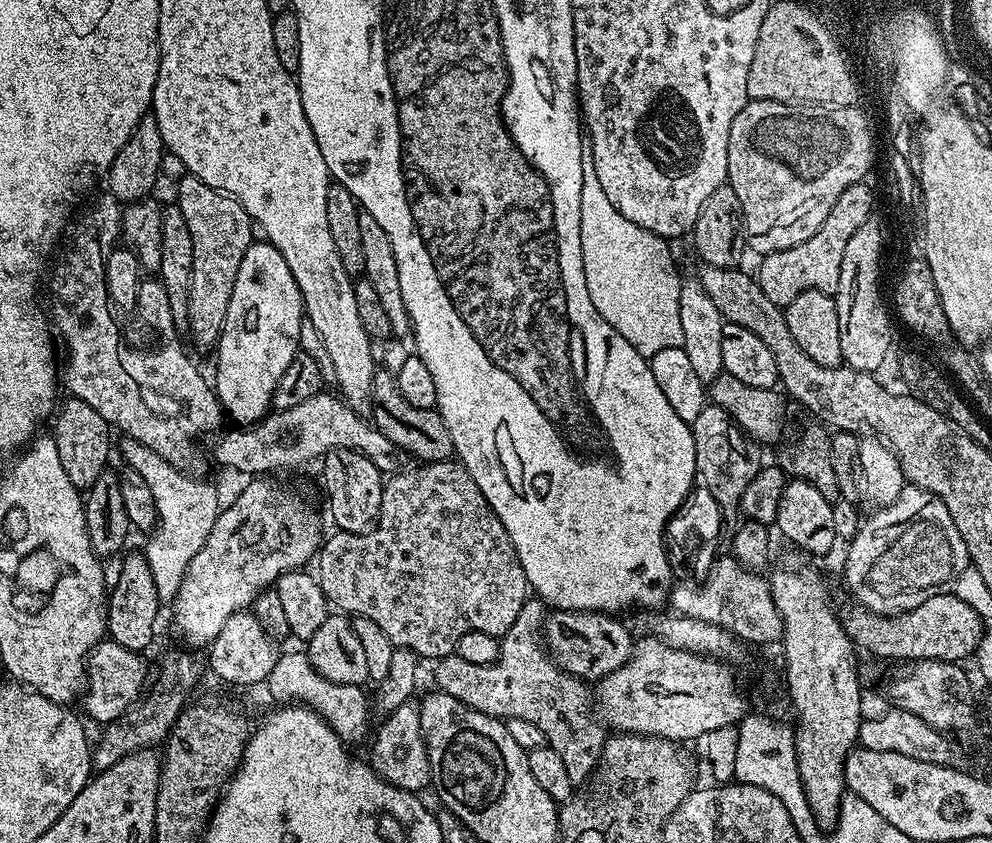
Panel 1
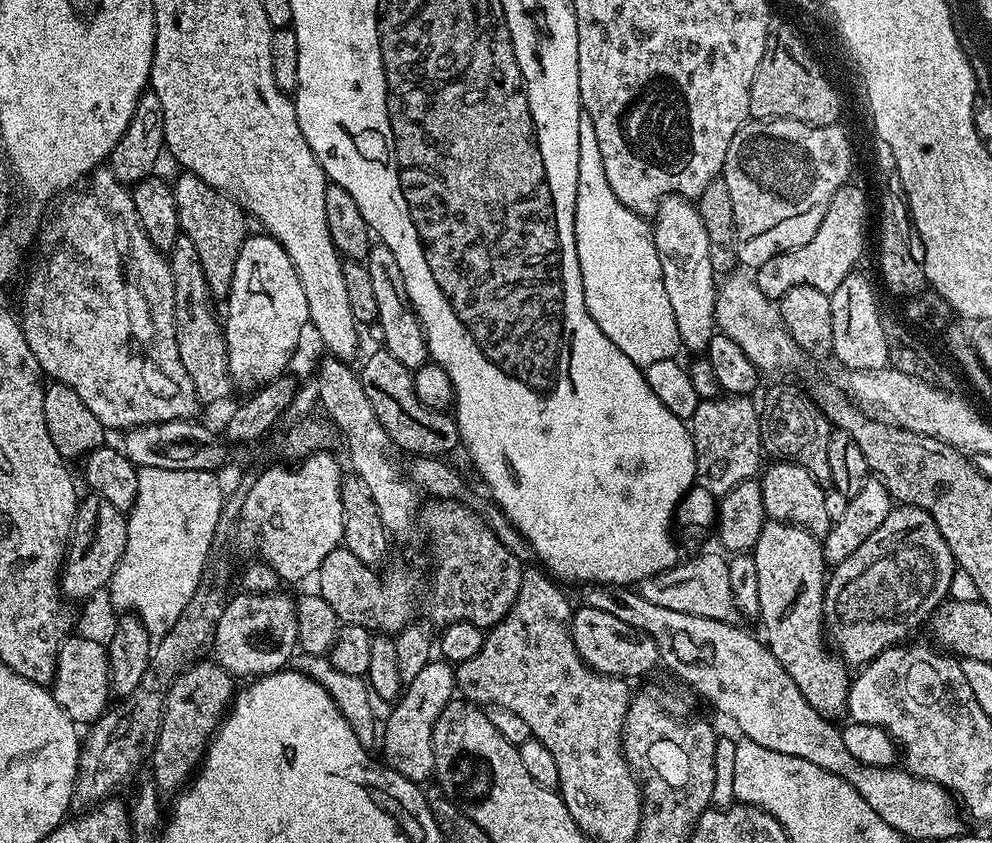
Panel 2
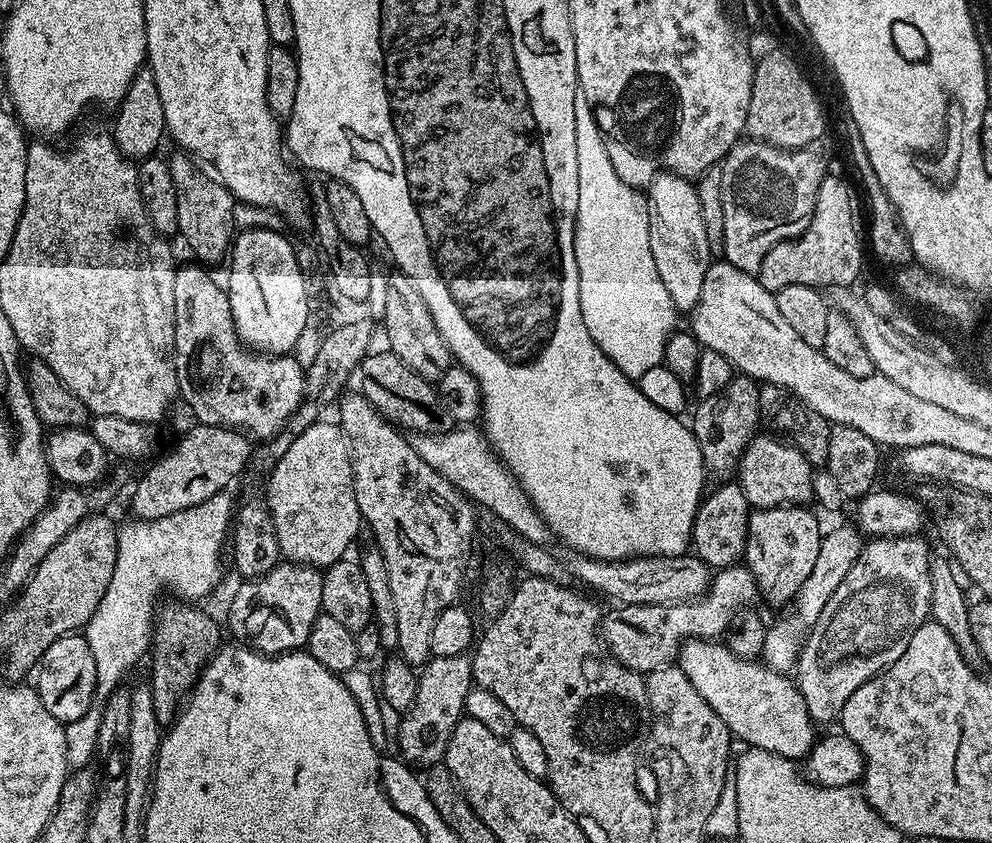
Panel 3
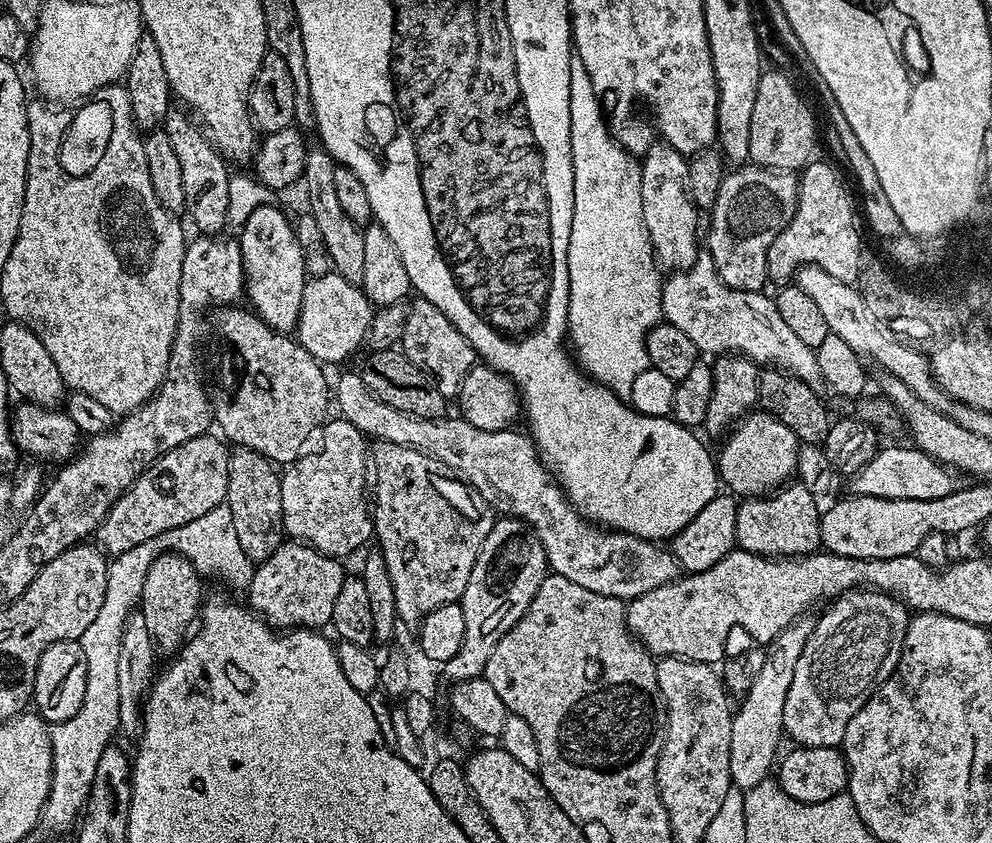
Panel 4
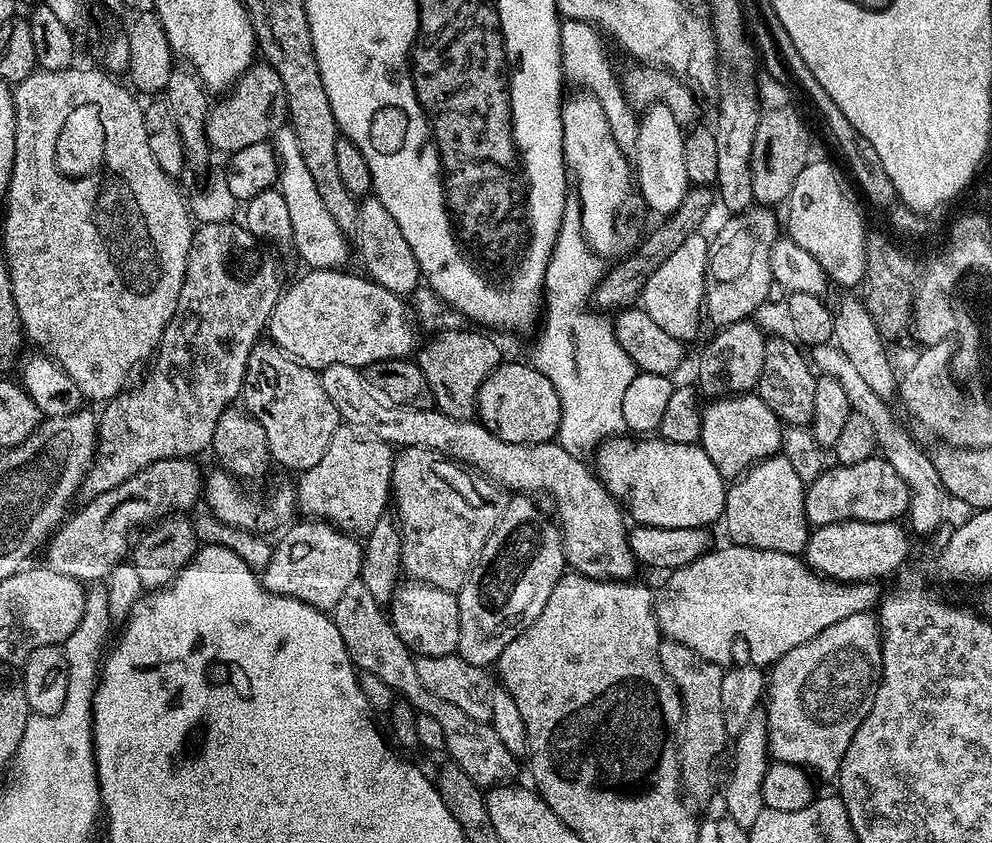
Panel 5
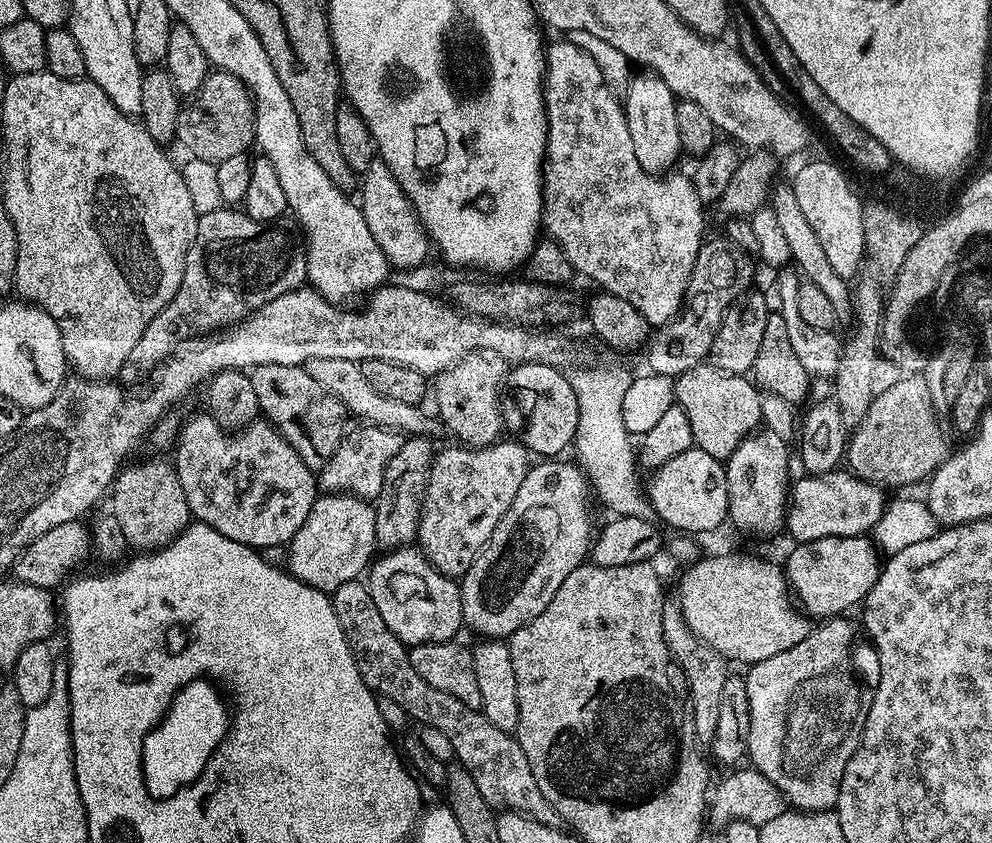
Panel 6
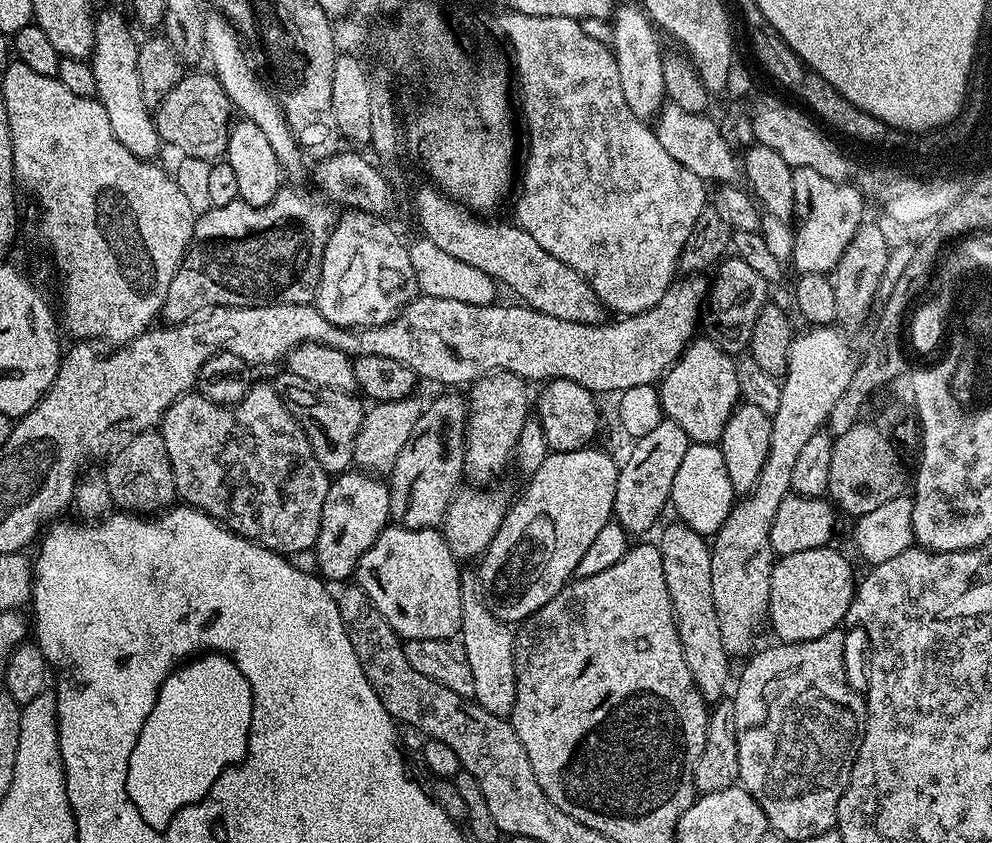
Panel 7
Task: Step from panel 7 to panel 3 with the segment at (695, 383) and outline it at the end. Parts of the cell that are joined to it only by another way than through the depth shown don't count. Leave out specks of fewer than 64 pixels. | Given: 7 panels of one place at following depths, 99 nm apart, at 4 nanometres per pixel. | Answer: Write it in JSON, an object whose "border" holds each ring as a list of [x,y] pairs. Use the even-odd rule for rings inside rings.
{"border":[[[757,434],[740,459],[738,483],[749,505],[757,508],[804,506],[812,500],[814,465],[797,448],[772,434]]]}

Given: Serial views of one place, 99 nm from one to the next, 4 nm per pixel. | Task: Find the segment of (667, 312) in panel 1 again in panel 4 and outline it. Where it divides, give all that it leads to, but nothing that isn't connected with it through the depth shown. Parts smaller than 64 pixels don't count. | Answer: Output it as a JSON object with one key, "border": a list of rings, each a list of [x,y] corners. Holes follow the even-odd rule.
{"border":[[[579,58],[573,59],[570,66],[570,154],[574,170],[574,214],[572,215],[570,242],[568,243],[568,336],[583,371],[595,383],[607,386],[614,395],[627,398],[634,386],[634,378],[638,378],[638,374],[642,374],[642,370],[646,370],[650,366],[648,362],[648,331],[655,324],[661,323],[664,310],[662,306],[662,294],[664,293],[662,272],[656,263],[650,234],[646,230],[646,218],[642,218],[641,161],[627,148],[622,147],[619,140],[612,135],[604,110],[600,107],[600,99],[594,94],[594,82],[590,82],[590,74],[586,74],[586,66],[582,66]]]}

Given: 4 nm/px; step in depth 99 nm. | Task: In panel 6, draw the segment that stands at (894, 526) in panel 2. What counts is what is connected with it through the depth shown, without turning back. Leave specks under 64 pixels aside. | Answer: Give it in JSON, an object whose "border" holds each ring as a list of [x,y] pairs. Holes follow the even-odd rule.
{"border":[[[828,618],[821,628],[813,627],[798,646],[790,646],[790,650],[782,650],[782,654],[774,654],[774,658],[766,658],[762,662],[751,665],[746,672],[746,696],[750,698],[750,738],[748,739],[748,755],[751,767],[761,772],[784,795],[785,801],[793,809],[802,812],[827,812],[835,809],[838,802],[838,790],[842,786],[842,774],[846,774],[846,762],[854,754],[858,742],[862,738],[862,730],[866,726],[868,711],[872,705],[872,692],[858,679],[856,668],[852,662],[856,632],[848,618]]]}

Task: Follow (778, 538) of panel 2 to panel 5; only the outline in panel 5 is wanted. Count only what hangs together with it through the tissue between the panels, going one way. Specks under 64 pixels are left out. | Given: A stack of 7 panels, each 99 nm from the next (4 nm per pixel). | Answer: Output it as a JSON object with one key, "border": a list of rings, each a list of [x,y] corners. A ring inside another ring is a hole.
{"border":[[[782,454],[767,456],[749,468],[743,476],[727,485],[724,494],[724,515],[722,525],[728,531],[728,540],[734,544],[745,544],[747,548],[758,550],[778,550],[782,554],[800,556],[808,545],[810,525],[806,518],[806,502],[804,493],[806,485],[798,478],[794,466],[790,466],[790,458]]]}

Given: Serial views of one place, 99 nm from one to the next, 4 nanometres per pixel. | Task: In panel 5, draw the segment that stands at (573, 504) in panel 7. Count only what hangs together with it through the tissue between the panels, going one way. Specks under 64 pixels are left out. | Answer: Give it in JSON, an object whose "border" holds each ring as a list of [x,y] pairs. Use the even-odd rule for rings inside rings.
{"border":[[[520,494],[516,500],[507,505],[502,518],[494,526],[486,546],[482,546],[476,565],[470,570],[466,582],[460,587],[458,599],[460,601],[460,633],[458,634],[458,646],[456,652],[470,666],[488,668],[495,665],[500,659],[502,650],[542,614],[542,606],[550,599],[550,590],[560,581],[566,571],[564,563],[564,539],[560,537],[559,527],[551,519],[540,513],[540,508],[535,504],[535,499]]]}

